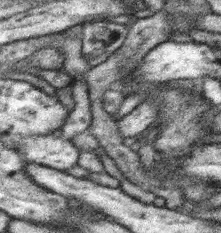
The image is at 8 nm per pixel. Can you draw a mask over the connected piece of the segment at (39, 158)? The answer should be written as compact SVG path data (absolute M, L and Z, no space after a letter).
M53 132L24 138L19 151L27 161L62 171L76 167L81 160L81 150L65 134L58 136L58 133Z

